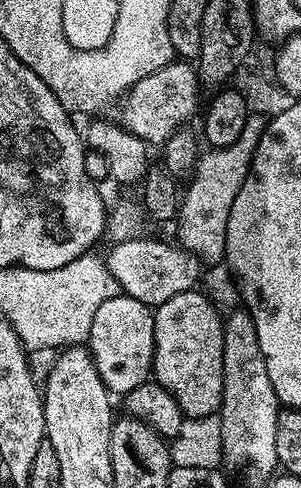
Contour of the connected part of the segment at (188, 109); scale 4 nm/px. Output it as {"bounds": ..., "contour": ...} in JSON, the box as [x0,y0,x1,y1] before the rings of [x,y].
{"bounds":[119,62,203,145],"contour":[[[171,62],[147,78],[139,78],[135,86],[124,97],[125,109],[119,117],[120,123],[131,134],[145,141],[146,145],[164,145],[171,134],[190,123],[189,119],[197,112],[203,85],[198,77],[198,69],[189,62]]]}

